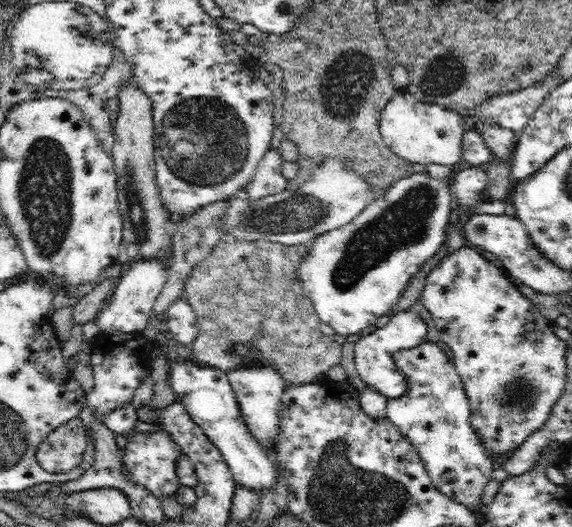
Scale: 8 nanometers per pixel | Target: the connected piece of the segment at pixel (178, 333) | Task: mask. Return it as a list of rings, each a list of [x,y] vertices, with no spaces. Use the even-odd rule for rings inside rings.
[[[178,299],[168,310],[167,330],[180,345],[193,345],[198,335],[198,323],[192,307]]]

